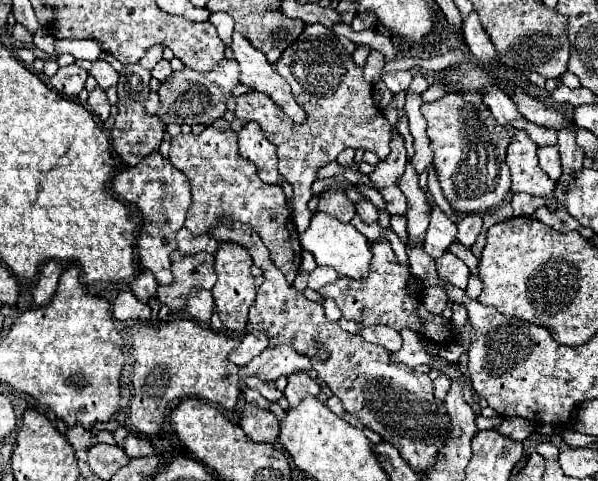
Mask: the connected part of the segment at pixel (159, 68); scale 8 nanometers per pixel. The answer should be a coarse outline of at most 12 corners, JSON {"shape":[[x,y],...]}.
{"shape":[[160,60],[152,76],[160,82],[168,82],[172,76],[170,62]]}

